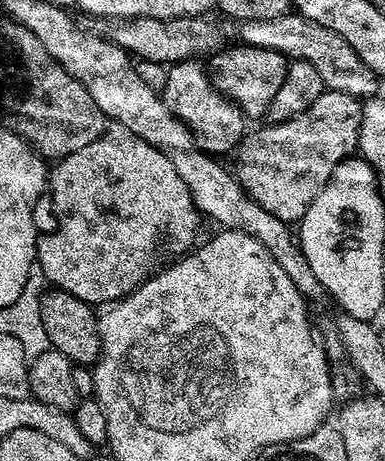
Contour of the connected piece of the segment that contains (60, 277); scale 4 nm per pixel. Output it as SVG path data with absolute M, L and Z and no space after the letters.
M109 125L98 140L59 159L51 167L46 190L50 198L52 194L56 231L37 237L36 262L42 268L45 283L89 304L111 304L133 294L157 269L164 238L179 252L187 251L197 241L196 233L202 223L202 215L192 203L192 194L174 164L170 164L158 148L146 144L146 140L134 136L125 126Z

